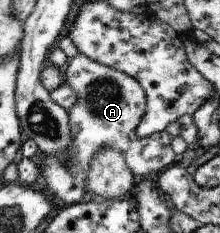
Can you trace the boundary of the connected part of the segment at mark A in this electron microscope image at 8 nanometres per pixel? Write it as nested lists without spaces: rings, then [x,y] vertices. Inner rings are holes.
[[[78,53],[67,61],[62,69],[63,82],[75,94],[76,102],[67,111],[70,144],[65,151],[69,160],[53,154],[39,155],[39,179],[41,190],[56,208],[70,206],[82,199],[86,192],[89,166],[94,155],[102,148],[117,150],[125,160],[127,169],[134,177],[146,177],[149,173],[160,173],[174,163],[175,154],[170,148],[170,135],[154,133],[140,138],[135,128],[145,113],[145,94],[140,85],[123,72],[91,61]]]

